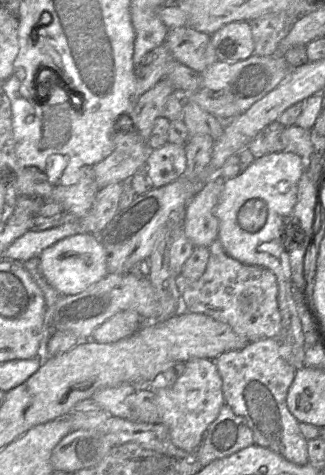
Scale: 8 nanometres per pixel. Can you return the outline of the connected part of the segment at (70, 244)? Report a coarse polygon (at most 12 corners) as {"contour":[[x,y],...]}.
{"contour":[[90,233],[42,251],[42,275],[61,295],[79,294],[108,274]]}

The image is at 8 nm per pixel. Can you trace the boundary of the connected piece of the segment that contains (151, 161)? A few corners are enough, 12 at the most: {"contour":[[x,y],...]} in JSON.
{"contour":[[167,142],[150,152],[153,188],[178,179],[186,166],[185,145]]}

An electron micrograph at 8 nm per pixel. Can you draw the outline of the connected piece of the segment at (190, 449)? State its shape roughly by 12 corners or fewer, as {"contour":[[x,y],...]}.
{"contour":[[214,360],[154,385],[172,443],[195,453],[225,404]]}

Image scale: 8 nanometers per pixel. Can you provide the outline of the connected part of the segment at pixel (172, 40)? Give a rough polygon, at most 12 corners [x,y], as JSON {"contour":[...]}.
{"contour":[[169,29],[176,62],[198,73],[218,61],[211,35]]}

